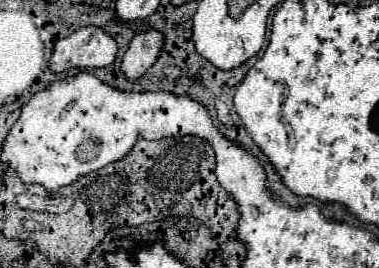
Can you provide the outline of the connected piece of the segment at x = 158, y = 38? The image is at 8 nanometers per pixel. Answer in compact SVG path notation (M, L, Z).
M149 29L143 33L137 33L123 57L121 71L129 79L141 77L147 69L153 67L153 63L159 59L165 45L165 35L157 29Z

